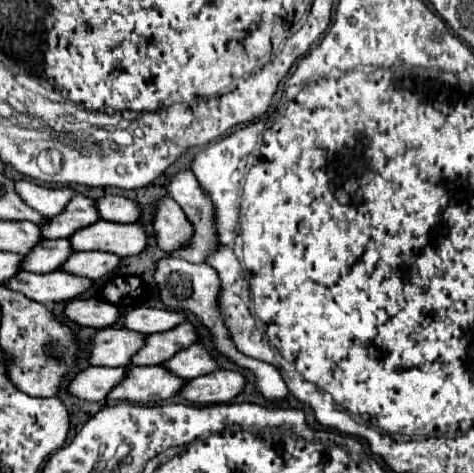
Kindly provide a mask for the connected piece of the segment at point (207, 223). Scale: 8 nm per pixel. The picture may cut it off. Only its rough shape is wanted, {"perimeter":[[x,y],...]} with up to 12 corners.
{"perimeter":[[189,170],[167,190],[193,226],[171,256],[205,262],[217,248],[213,204]]}

